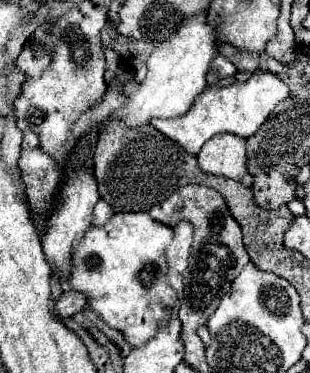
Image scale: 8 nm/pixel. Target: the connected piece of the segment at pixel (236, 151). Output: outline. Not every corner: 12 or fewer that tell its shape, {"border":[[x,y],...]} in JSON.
{"border":[[212,136],[198,152],[206,174],[254,182],[242,136]]}

